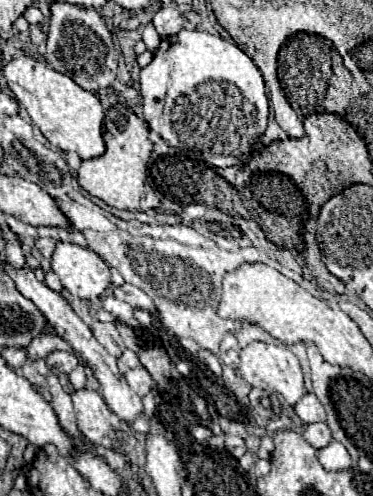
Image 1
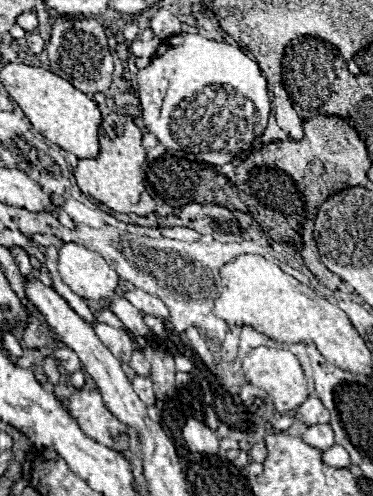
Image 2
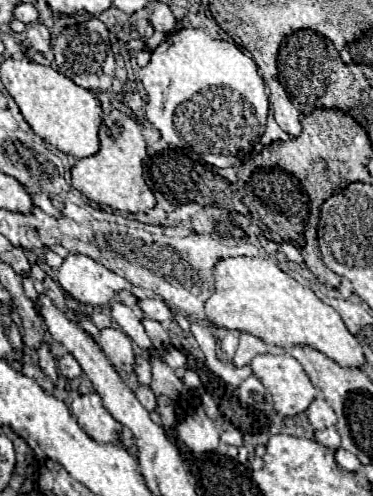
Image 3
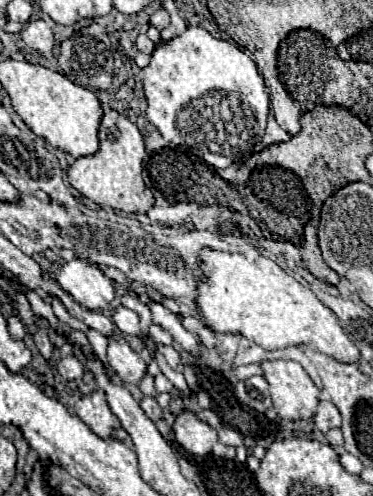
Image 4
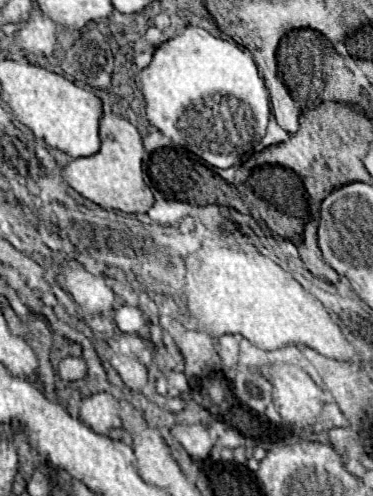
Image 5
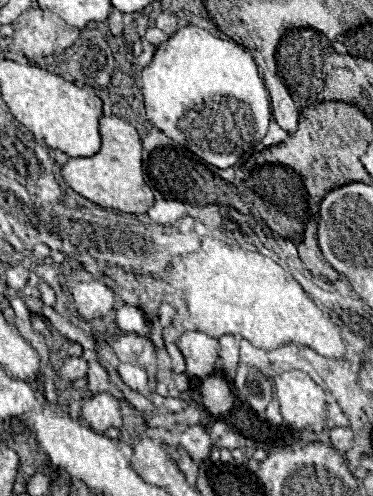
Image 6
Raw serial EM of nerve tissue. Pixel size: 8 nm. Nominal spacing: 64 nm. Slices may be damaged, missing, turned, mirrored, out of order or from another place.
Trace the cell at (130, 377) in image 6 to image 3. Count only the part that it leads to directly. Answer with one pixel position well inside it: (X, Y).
(118, 347)

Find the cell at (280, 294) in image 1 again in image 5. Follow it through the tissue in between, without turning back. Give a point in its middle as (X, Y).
(227, 292)

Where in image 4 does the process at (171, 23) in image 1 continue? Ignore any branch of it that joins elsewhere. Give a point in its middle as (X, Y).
(161, 19)

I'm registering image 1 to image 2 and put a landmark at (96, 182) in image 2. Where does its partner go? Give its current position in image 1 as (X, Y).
(97, 182)

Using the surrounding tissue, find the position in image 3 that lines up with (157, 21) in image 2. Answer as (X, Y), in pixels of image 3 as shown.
(158, 18)

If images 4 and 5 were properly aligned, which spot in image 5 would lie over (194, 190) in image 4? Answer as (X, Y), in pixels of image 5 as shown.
(194, 190)

